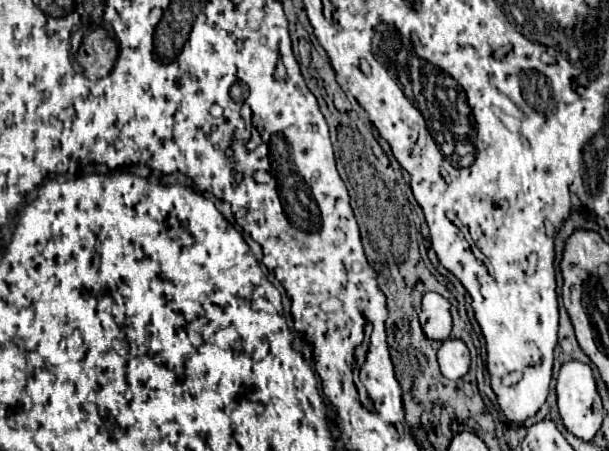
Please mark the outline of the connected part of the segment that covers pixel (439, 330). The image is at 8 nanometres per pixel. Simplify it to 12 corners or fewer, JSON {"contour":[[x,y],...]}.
{"contour":[[437,292],[423,296],[419,314],[431,340],[451,334],[451,302]]}

